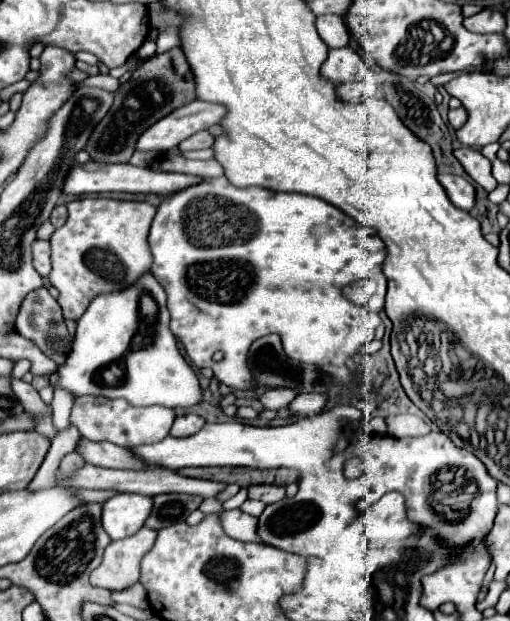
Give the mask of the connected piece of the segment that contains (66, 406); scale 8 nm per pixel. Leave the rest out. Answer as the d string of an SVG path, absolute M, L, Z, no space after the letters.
M56 373L50 375L50 385L54 387L54 399L50 403L50 407L54 411L52 413L52 423L56 425L56 431L64 431L70 425L68 423L68 417L70 417L70 409L74 405L74 397L72 397L72 393L60 389Z

